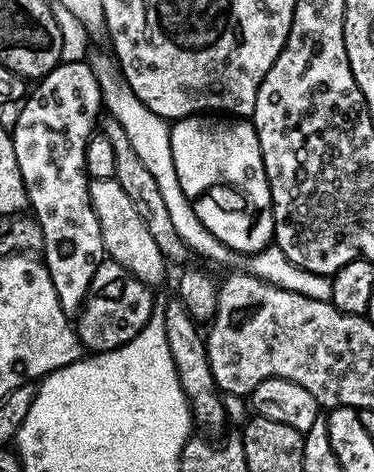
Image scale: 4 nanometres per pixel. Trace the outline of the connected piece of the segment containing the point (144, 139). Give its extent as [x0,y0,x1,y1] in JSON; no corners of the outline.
[92,56,232,264]

